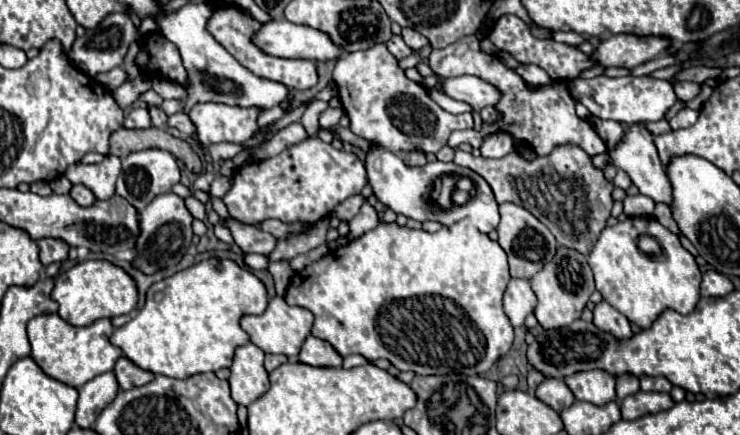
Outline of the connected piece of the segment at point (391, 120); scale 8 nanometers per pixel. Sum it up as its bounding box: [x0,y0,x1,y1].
[333,46,473,154]

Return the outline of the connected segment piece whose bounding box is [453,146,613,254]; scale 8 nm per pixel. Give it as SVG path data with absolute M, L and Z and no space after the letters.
M557 146L551 156L535 158L533 162L523 160L517 152L499 160L489 160L481 156L475 158L473 154L457 148L453 162L483 176L499 204L513 202L525 206L525 210L551 230L561 246L569 246L583 254L591 252L607 218L611 216L613 184L603 178L601 170L593 168L591 158L583 150L577 150L577 146Z

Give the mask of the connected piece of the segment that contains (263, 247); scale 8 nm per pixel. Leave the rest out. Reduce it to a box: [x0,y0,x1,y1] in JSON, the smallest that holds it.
[223,220,277,256]

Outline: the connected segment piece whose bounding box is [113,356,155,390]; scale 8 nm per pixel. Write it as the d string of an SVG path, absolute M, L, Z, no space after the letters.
M125 356L117 360L113 372L115 372L115 378L117 378L121 390L131 390L135 386L143 386L143 384L147 384L147 382L151 382L155 378L153 374L149 374L149 372L141 370L139 366L135 366Z

